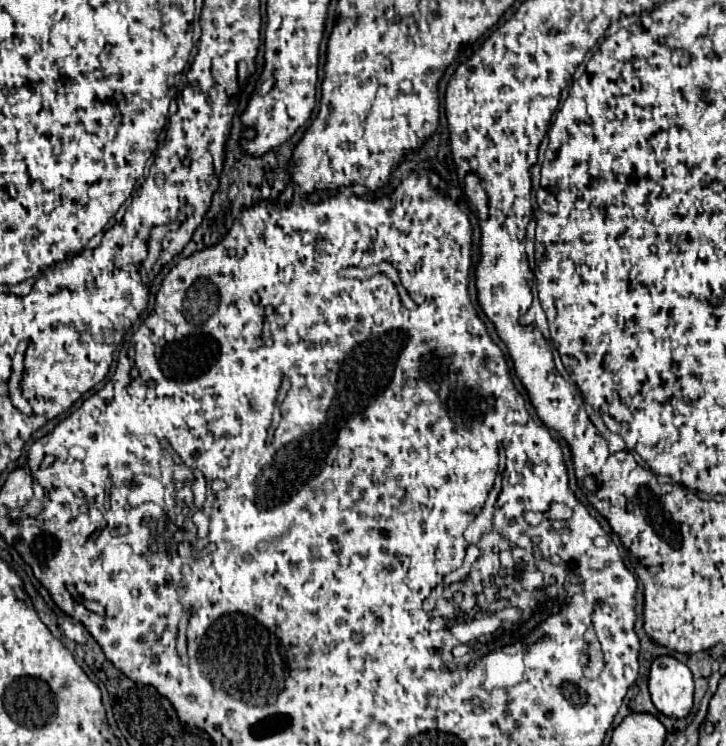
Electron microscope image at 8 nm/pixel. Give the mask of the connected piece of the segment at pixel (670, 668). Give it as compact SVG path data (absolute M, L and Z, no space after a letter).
M661 655L651 663L649 693L655 707L673 719L683 719L693 707L693 675L675 657Z

